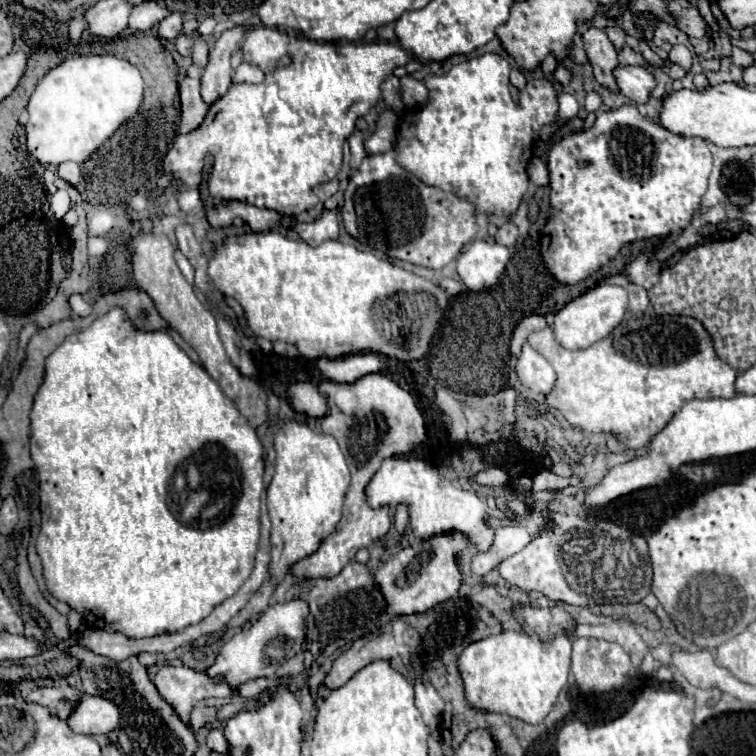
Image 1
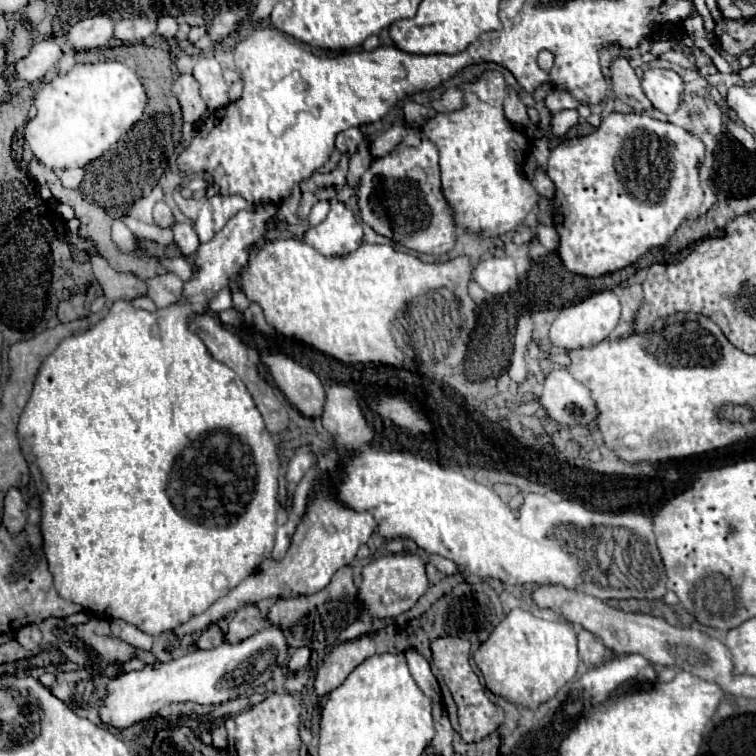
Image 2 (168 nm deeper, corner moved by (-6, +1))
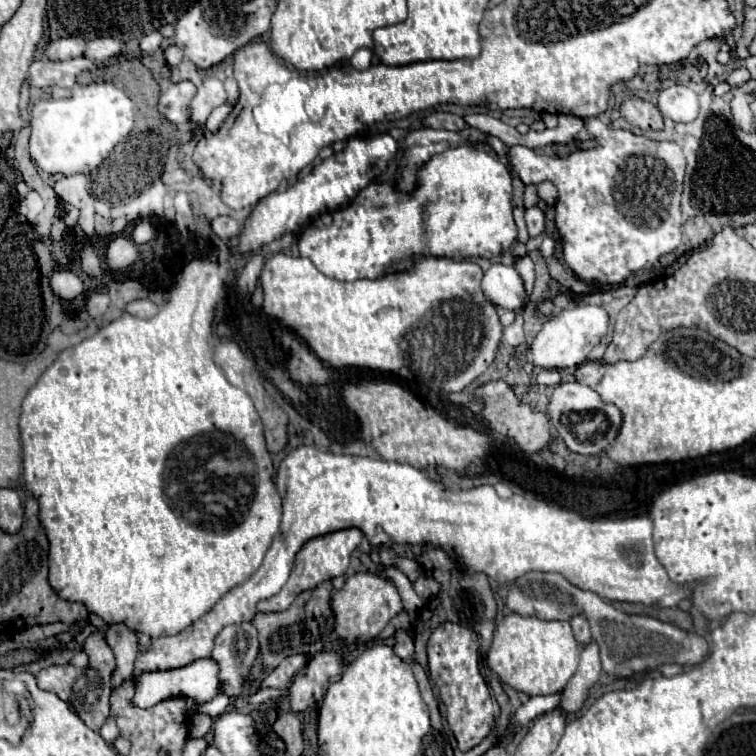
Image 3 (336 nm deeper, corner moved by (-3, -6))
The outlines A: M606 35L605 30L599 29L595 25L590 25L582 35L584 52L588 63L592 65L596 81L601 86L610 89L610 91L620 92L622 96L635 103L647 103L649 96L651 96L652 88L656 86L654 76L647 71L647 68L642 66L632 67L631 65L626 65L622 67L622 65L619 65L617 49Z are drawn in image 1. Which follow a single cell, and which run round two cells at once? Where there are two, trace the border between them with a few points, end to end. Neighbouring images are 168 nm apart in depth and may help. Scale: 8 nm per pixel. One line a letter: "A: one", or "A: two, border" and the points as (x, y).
A: two, border (619, 66), (612, 72), (617, 91)

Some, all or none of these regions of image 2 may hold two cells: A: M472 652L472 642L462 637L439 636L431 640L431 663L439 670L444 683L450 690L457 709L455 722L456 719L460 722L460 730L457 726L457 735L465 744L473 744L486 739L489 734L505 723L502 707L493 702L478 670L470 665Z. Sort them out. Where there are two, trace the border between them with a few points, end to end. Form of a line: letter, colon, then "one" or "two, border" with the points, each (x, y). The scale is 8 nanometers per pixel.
A: one

